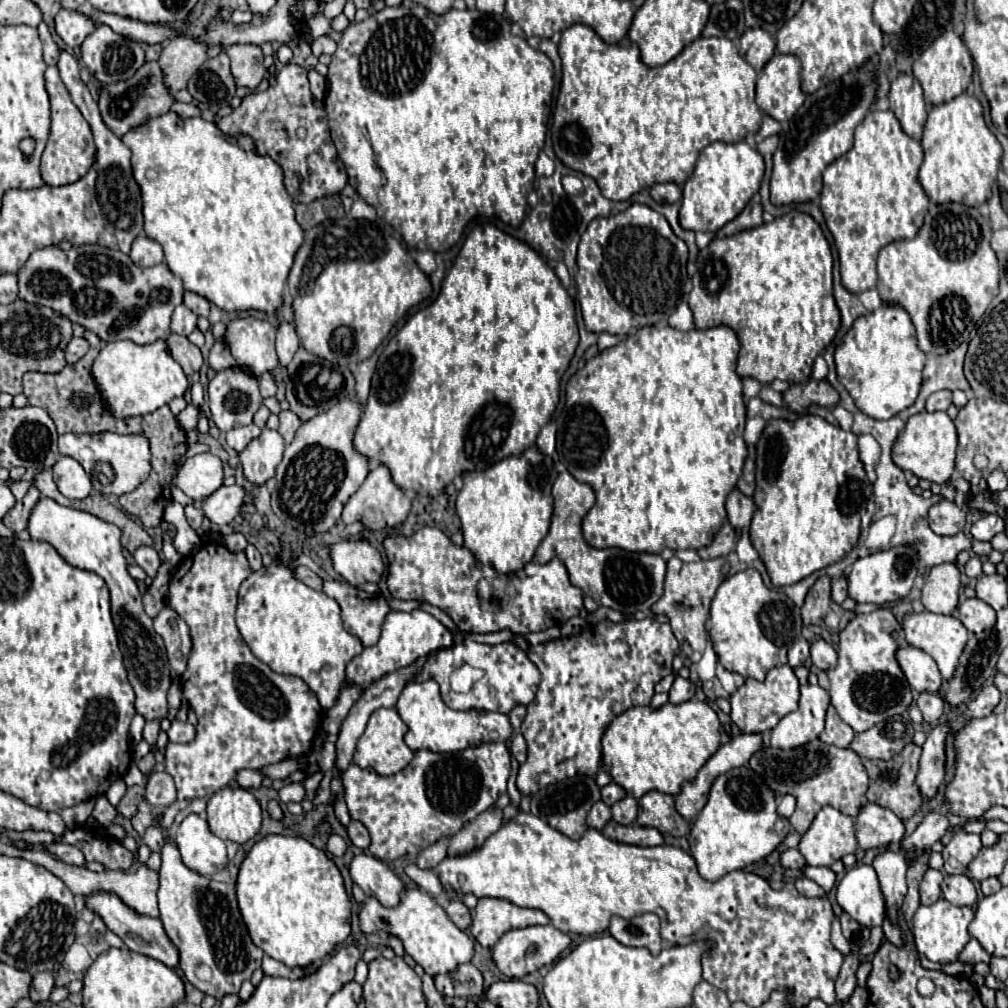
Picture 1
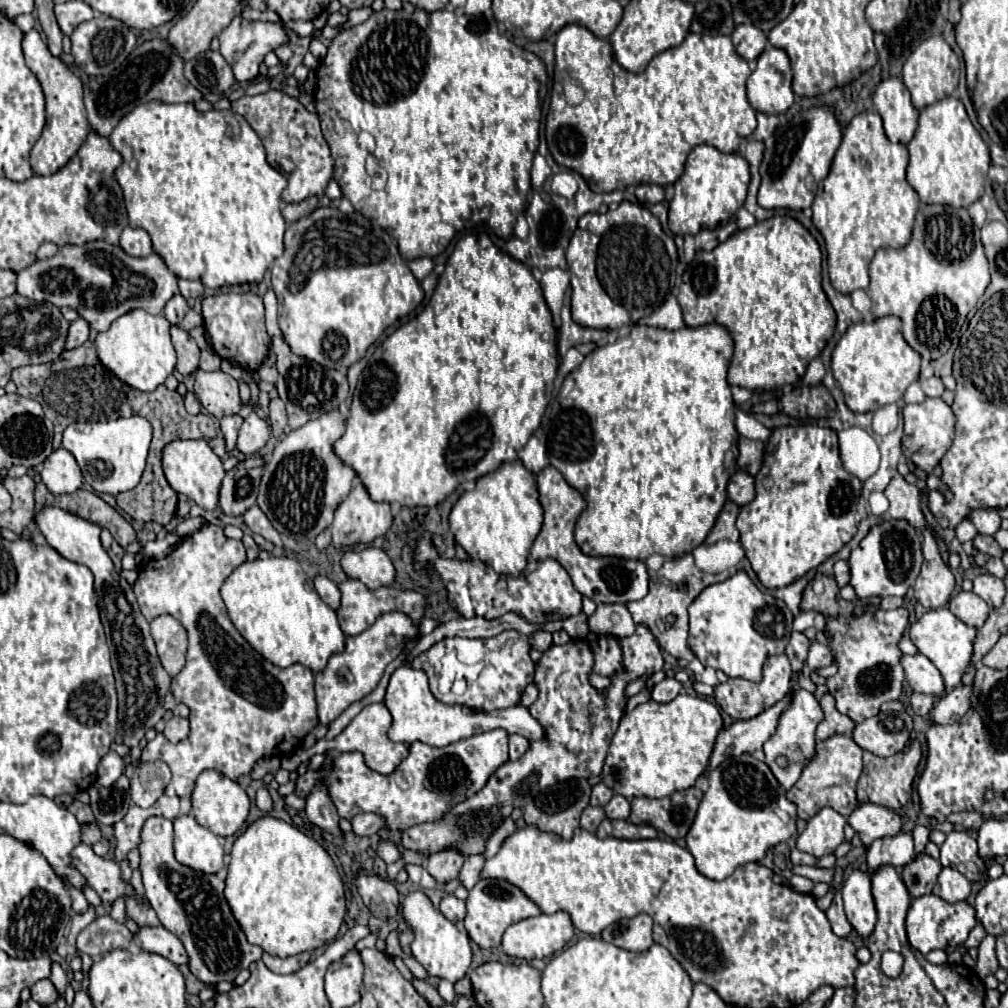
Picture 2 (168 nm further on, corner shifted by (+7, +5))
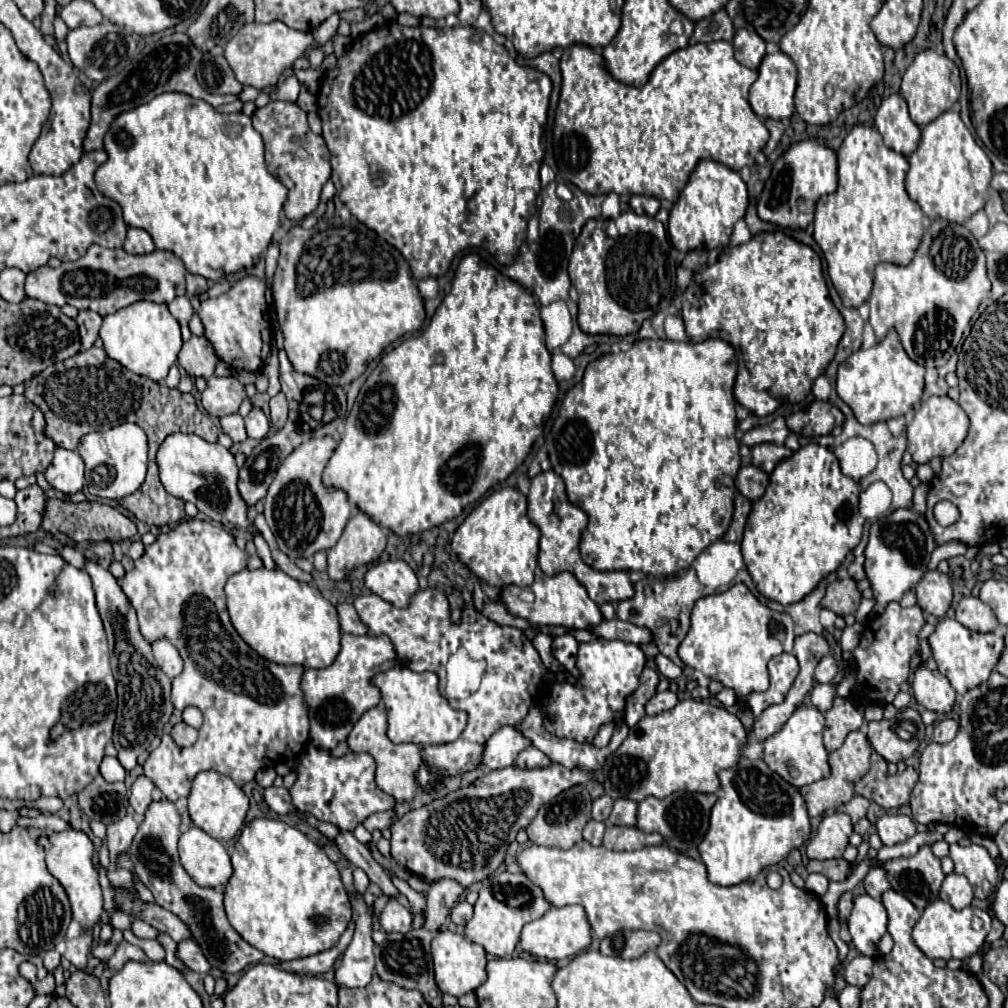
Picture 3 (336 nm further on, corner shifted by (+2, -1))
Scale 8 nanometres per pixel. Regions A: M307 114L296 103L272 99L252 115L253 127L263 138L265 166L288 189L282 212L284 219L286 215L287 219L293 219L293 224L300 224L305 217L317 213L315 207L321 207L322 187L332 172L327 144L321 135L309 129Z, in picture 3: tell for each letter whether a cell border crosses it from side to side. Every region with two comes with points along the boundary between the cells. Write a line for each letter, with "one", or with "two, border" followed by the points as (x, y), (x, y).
A: one

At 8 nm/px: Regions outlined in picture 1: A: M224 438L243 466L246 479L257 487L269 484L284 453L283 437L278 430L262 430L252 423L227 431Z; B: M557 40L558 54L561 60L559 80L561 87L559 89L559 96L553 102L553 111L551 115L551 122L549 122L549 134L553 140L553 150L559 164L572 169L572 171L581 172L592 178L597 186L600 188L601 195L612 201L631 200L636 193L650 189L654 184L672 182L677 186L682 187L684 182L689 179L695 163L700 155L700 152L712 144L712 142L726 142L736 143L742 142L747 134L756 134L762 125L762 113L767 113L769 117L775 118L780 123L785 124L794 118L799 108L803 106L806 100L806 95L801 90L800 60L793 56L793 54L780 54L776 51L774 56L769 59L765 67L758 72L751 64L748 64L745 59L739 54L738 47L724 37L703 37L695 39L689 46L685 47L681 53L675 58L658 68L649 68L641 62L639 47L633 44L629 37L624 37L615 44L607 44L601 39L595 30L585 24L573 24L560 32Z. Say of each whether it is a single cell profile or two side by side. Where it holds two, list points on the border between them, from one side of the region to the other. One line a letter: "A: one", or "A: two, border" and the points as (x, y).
A: two, border (262, 430), (242, 450), (235, 454)
B: two, border (759, 72), (755, 81), (755, 103), (762, 112)

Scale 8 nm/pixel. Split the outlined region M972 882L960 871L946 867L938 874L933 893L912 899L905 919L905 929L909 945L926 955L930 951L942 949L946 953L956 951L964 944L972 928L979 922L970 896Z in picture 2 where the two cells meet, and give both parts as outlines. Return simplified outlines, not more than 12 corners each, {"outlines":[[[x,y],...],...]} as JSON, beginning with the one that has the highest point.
{"outlines":[[[946,867],[933,894],[946,903],[970,901],[972,882]],[[930,893],[911,900],[909,945],[925,956],[964,944],[978,922],[972,902]]]}

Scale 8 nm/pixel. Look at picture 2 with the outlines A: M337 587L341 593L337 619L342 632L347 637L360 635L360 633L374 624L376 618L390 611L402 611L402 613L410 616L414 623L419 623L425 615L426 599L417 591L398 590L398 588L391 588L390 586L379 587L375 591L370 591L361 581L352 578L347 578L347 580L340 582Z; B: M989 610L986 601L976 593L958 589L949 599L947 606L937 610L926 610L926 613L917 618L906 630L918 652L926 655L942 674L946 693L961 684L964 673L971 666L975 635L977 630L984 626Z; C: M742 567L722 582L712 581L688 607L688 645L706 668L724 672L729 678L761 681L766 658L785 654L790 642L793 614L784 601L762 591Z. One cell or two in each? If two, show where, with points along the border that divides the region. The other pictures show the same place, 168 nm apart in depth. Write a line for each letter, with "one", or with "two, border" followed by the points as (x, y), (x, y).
A: one
B: two, border (947, 605), (947, 608), (957, 618), (976, 630)
C: one

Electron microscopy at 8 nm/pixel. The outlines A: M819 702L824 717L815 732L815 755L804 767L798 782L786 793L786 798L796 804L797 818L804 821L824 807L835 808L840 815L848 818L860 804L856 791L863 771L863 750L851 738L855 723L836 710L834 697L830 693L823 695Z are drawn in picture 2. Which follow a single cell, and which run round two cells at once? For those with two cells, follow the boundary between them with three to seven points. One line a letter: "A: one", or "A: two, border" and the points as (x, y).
A: two, border (850, 737), (845, 734), (833, 734), (825, 739), (816, 739)

